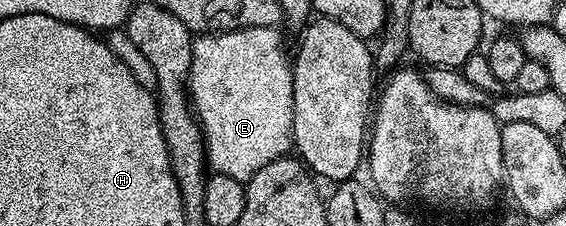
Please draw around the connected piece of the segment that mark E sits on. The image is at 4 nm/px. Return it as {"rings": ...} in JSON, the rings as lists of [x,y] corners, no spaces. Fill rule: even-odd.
{"rings":[[[241,27],[235,31],[202,33],[193,40],[192,65],[188,80],[190,106],[202,129],[205,162],[219,175],[248,181],[264,165],[289,156],[294,142],[294,69],[288,51],[282,48],[279,32],[272,27]]]}

